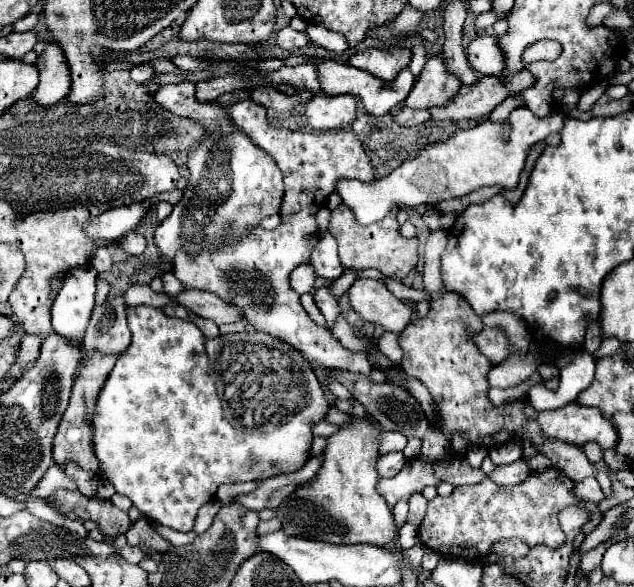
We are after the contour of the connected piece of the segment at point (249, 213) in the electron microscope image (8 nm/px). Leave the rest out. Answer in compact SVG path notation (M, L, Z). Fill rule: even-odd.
M184 79L182 83L170 83L170 85L160 87L160 91L156 93L156 105L160 105L166 111L172 111L174 115L194 119L200 123L200 127L210 131L210 135L206 137L204 143L196 143L190 149L190 167L188 167L190 181L186 185L180 205L176 205L174 211L170 213L170 217L166 217L156 229L154 239L156 239L156 245L164 259L172 261L174 253L178 249L184 249L188 253L200 253L202 249L214 247L216 241L222 237L222 231L226 225L232 225L230 237L238 239L240 233L244 233L248 227L256 227L260 223L260 219L264 219L268 215L278 215L282 195L284 195L282 173L280 173L276 161L272 157L268 157L268 153L264 153L264 149L254 145L248 135L244 135L236 125L232 125L230 113L226 113L224 107L214 105L214 103L200 103L194 97L194 83L188 79Z

